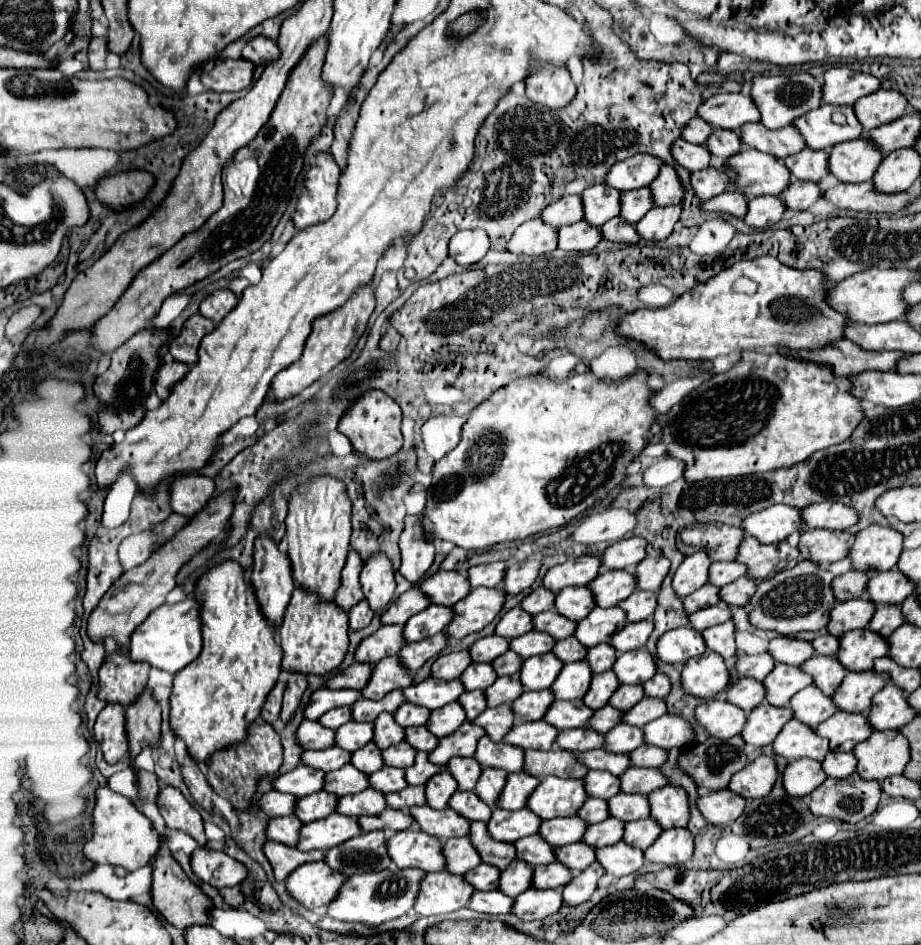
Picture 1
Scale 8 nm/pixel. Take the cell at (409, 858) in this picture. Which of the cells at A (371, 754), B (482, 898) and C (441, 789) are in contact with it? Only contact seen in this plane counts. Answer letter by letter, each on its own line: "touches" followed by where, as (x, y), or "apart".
A: apart
B: apart
C: apart

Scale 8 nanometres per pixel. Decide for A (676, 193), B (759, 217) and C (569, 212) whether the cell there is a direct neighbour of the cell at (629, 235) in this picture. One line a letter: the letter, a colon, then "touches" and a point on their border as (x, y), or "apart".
A: apart
B: apart
C: apart

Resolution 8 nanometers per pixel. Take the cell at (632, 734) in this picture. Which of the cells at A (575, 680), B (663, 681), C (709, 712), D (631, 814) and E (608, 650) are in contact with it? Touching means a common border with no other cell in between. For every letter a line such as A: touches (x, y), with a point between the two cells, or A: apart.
A: apart
B: apart
C: apart
D: apart
E: apart

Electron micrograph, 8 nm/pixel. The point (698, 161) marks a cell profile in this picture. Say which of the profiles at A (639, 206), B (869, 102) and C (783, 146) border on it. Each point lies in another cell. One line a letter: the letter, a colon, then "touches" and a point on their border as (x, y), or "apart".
A: apart
B: apart
C: apart

